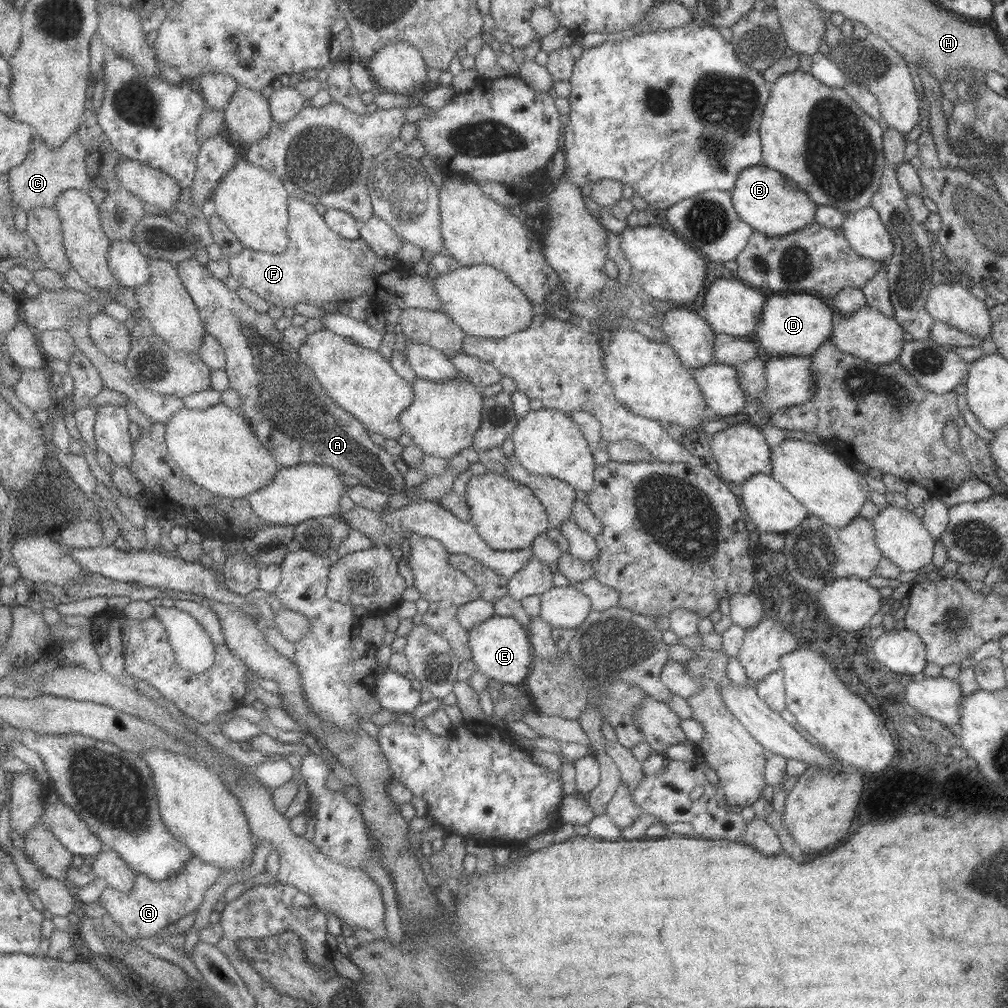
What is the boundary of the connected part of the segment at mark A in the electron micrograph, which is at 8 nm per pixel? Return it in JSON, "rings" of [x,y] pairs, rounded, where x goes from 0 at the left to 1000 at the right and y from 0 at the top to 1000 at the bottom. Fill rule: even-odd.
{"rings":[[[192,256],[177,262],[185,284],[199,306],[206,330],[214,333],[224,345],[227,358],[225,369],[229,374],[230,386],[235,388],[241,401],[238,411],[249,417],[255,432],[267,441],[278,460],[288,464],[298,460],[331,462],[340,471],[349,471],[357,475],[359,480],[367,481],[386,491],[401,488],[403,472],[399,472],[399,468],[395,466],[394,454],[370,436],[369,429],[363,421],[339,405],[333,397],[329,397],[330,394],[315,377],[313,367],[300,357],[298,346],[292,346],[284,339],[283,329],[274,323],[274,315],[258,310],[244,300],[236,289],[226,286],[220,277],[211,273],[208,262],[200,262]]]}

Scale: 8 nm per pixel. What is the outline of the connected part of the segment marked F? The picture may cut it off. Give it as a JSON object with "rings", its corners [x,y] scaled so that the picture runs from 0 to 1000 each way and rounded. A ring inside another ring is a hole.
{"rings":[[[289,195],[289,235],[290,240],[286,250],[282,252],[258,251],[244,247],[238,252],[227,256],[230,275],[248,288],[255,290],[275,304],[292,304],[295,301],[324,302],[325,300],[338,303],[357,296],[359,292],[367,294],[370,304],[381,306],[380,300],[391,301],[399,308],[405,306],[424,306],[425,308],[438,309],[439,300],[434,287],[432,277],[427,273],[408,272],[409,267],[395,256],[382,256],[366,243],[361,235],[347,238],[327,226],[322,212],[315,210],[313,201],[306,200],[301,196]]]}

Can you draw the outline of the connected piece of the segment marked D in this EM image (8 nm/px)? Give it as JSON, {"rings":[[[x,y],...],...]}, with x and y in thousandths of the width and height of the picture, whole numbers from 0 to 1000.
{"rings":[[[806,291],[768,293],[759,300],[756,314],[750,323],[752,341],[760,354],[807,353],[824,335],[827,319],[824,301]]]}

